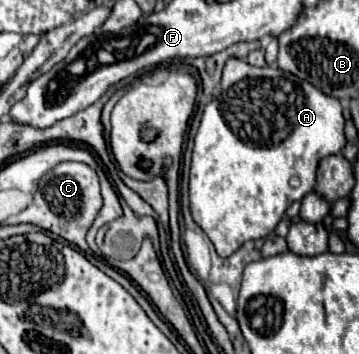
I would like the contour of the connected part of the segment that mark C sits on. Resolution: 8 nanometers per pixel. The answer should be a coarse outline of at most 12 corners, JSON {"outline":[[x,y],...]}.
{"outline":[[59,163],[41,177],[21,223],[89,251],[103,203],[97,173]]}

